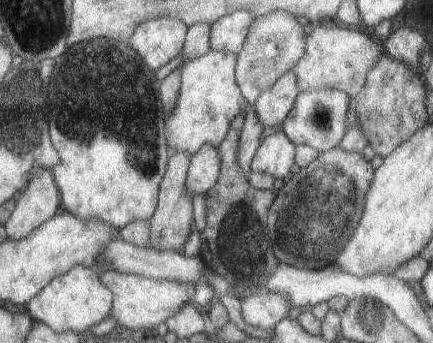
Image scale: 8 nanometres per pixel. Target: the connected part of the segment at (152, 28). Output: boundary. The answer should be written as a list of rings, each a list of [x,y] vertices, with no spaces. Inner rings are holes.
[[[161,17],[141,25],[131,43],[153,69],[161,69],[185,53],[189,31],[191,27],[185,21],[175,17]]]

